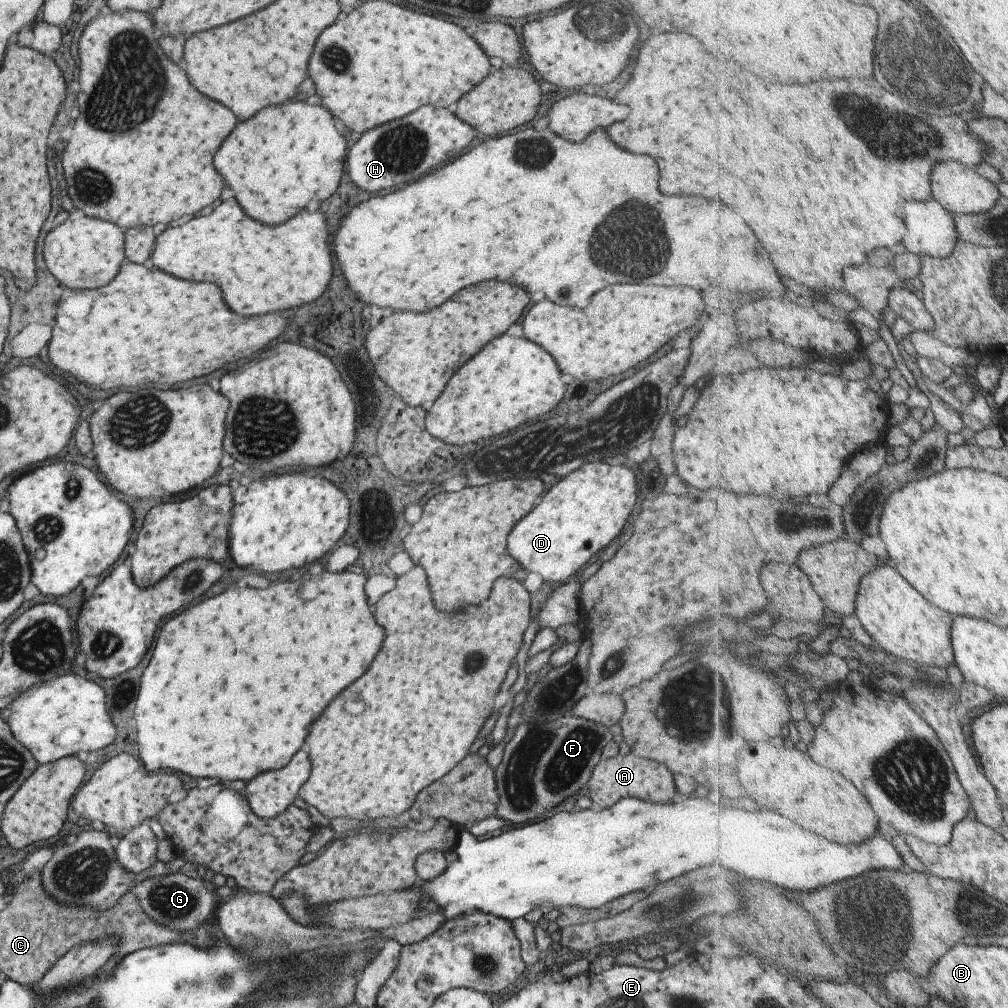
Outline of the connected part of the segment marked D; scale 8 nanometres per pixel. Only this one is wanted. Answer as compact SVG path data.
M605 461L585 463L575 472L561 477L555 485L541 496L541 500L513 526L507 536L507 552L527 570L539 574L545 582L564 583L573 572L577 572L597 550L601 550L617 536L633 506L635 506L637 482L633 472L622 464L608 464Z

